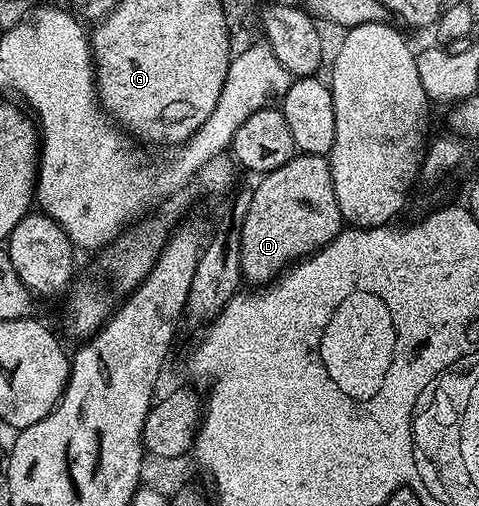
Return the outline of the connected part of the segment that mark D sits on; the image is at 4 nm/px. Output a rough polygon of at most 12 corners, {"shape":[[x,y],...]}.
{"shape":[[327,156],[263,174],[242,271],[271,283],[346,222]]}

